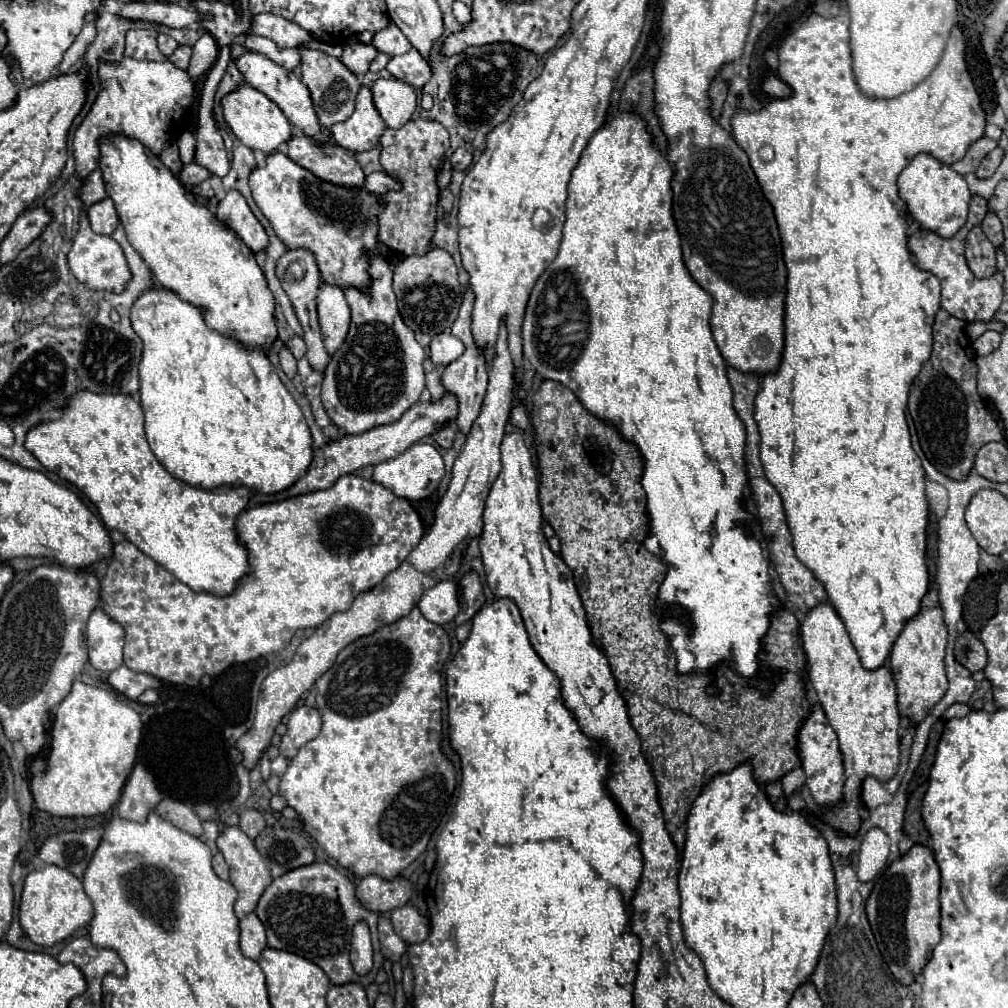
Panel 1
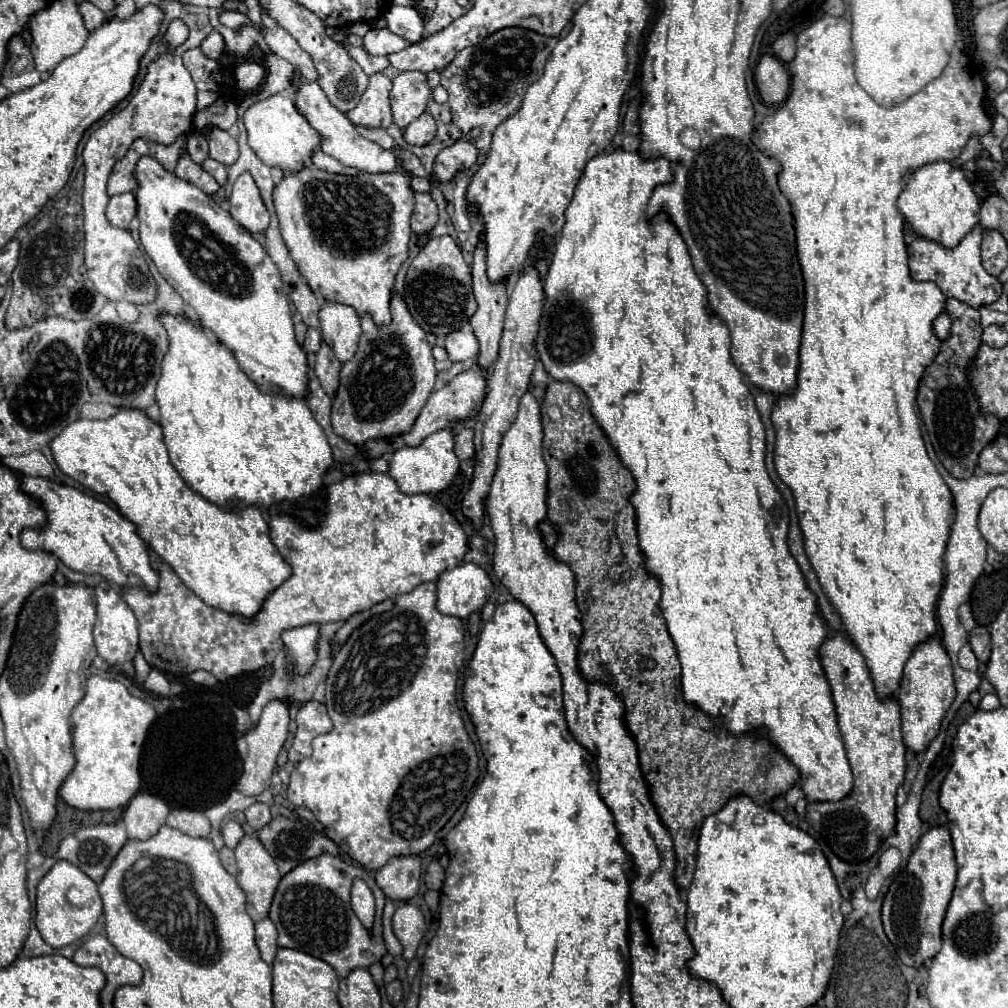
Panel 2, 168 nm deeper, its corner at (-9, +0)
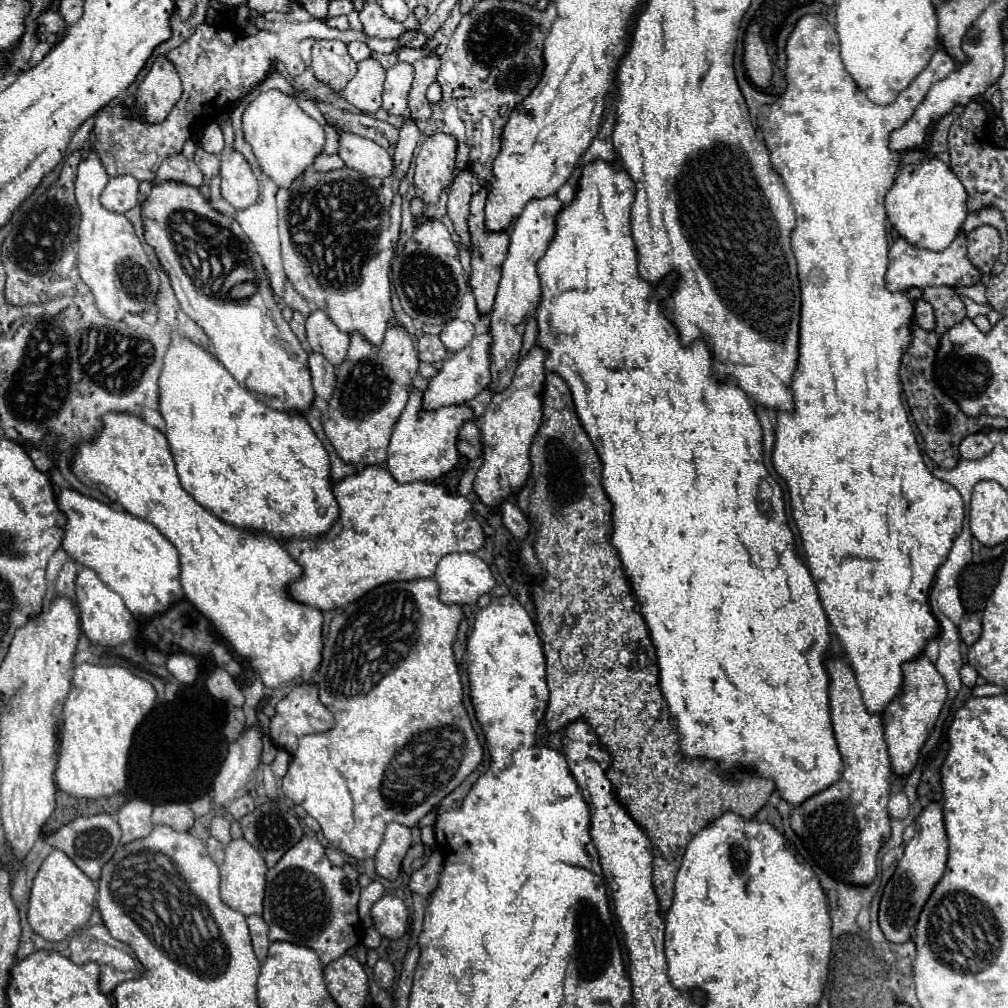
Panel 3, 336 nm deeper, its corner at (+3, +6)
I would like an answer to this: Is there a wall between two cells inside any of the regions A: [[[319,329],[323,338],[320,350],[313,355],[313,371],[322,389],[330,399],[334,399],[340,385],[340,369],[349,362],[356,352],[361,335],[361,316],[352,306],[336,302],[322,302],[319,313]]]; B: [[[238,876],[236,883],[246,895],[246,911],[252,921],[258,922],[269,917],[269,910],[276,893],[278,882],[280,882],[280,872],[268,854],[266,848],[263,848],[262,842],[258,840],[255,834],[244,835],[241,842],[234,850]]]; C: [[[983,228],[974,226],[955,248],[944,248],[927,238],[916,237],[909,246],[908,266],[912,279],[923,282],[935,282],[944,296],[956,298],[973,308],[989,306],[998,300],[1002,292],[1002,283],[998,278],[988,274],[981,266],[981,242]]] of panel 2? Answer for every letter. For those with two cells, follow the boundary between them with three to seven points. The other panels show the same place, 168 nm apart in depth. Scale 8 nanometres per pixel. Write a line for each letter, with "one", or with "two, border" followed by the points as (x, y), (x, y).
A: two, border (323, 342), (333, 353), (342, 364)
B: one
C: one

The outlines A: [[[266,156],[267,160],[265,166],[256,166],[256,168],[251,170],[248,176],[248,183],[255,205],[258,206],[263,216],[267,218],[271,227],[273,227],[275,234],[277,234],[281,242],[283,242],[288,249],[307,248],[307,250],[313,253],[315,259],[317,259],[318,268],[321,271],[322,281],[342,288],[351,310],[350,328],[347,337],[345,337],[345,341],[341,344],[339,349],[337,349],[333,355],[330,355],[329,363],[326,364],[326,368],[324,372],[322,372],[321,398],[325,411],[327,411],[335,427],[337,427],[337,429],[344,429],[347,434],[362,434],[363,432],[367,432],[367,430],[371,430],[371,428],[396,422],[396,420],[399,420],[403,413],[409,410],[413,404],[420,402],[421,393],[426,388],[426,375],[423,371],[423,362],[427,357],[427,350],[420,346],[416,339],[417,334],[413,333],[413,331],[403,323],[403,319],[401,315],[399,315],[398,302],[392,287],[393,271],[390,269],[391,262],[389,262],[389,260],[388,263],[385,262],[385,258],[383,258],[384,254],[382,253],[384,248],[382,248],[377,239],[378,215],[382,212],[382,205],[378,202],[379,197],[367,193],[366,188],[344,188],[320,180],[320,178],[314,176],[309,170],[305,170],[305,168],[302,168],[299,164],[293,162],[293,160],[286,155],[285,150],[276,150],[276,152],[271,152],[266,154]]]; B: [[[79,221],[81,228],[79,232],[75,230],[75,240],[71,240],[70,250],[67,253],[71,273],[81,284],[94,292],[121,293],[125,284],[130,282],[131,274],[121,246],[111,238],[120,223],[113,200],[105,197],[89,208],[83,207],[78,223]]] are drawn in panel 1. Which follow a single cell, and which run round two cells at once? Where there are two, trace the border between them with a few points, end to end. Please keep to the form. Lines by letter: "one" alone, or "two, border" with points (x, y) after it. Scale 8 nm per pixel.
A: two, border (381, 253), (367, 257), (369, 285), (365, 290), (355, 285), (342, 288)
B: two, border (86, 208), (85, 216), (89, 226), (98, 234), (110, 236)

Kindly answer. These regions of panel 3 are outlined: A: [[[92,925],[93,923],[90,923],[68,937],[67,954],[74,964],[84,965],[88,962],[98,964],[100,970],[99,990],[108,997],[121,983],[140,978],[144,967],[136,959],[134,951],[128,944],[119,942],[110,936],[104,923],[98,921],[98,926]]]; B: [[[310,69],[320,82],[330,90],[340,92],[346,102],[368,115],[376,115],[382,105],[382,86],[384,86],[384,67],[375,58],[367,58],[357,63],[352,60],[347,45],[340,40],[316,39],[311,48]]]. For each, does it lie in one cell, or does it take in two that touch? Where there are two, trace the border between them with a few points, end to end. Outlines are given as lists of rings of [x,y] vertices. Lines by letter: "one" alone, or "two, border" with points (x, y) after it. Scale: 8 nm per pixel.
A: one
B: two, border (357, 63), (355, 74), (342, 91)

